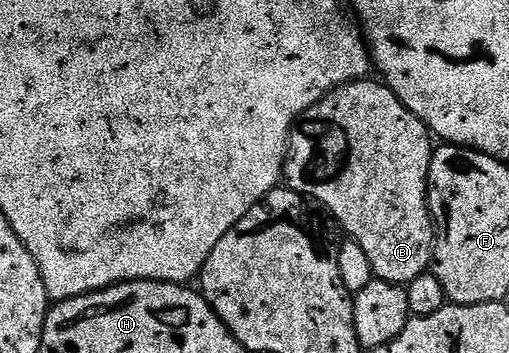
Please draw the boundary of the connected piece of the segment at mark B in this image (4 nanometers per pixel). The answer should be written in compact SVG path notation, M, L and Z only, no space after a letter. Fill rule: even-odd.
M372 81L347 82L304 113L288 134L282 178L287 189L303 194L327 211L335 225L358 243L379 281L407 284L425 274L432 264L434 223L428 211L428 173L434 138L422 120L401 104L391 88L383 81Z

